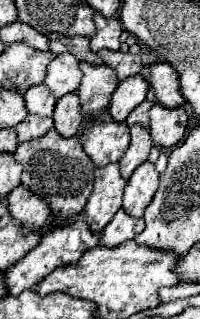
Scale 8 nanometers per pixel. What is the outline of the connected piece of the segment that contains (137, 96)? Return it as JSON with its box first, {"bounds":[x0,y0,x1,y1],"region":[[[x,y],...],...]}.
{"bounds":[110,74,148,122],"region":[[[136,74],[136,76],[130,76],[126,80],[122,80],[116,88],[116,92],[112,94],[112,100],[110,100],[110,116],[112,120],[116,122],[124,122],[126,116],[146,100],[146,94],[148,94],[148,82]]]}

